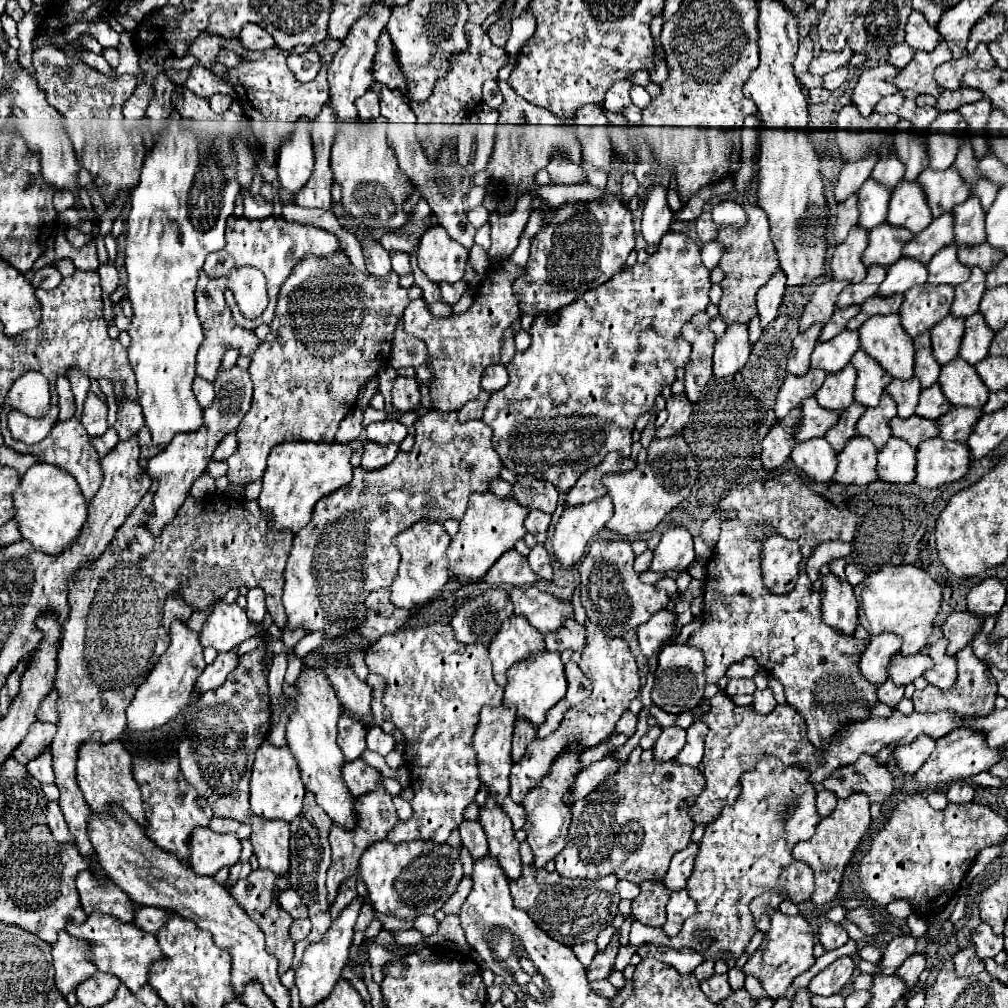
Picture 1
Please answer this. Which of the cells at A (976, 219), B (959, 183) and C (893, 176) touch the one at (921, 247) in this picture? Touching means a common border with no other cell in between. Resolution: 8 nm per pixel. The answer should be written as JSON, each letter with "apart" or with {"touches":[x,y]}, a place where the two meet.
{"A":{"touches":[954,225]},"B":{"touches":[942,214]},"C":"apart"}

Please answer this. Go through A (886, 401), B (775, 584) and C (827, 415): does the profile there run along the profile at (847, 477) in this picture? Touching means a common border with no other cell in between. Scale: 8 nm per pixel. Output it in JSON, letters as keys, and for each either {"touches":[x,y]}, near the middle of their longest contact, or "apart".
{"A":{"touches":[869,439]},"B":"apart","C":"apart"}

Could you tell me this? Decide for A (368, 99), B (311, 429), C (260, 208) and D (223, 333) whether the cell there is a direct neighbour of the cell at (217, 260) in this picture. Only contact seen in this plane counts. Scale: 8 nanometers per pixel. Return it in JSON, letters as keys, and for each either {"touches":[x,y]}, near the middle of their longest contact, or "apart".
{"A":"apart","B":{"touches":[296,265]},"C":{"touches":[257,218]},"D":{"touches":[211,276]}}

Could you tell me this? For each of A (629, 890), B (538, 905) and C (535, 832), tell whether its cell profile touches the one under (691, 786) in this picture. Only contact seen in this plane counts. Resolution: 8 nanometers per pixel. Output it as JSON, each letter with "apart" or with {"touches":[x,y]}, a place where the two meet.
{"A":{"touches":[629,880]},"B":{"touches":[586,877]},"C":{"touches":[568,832]}}

